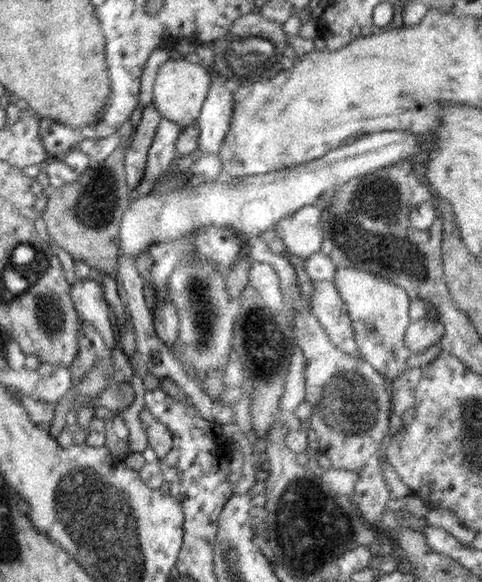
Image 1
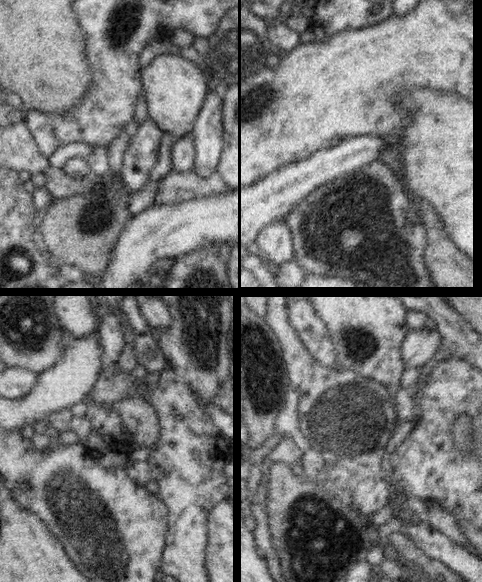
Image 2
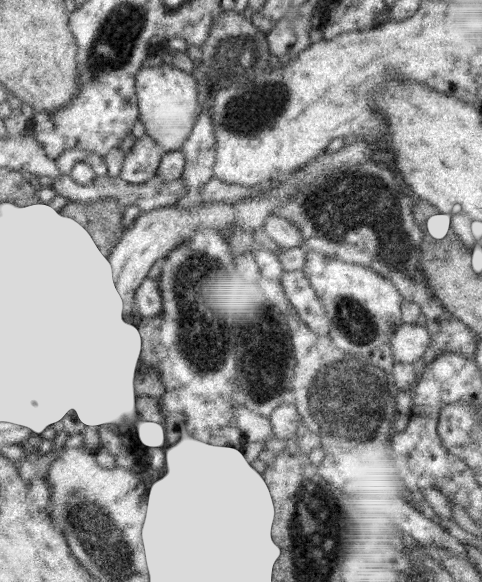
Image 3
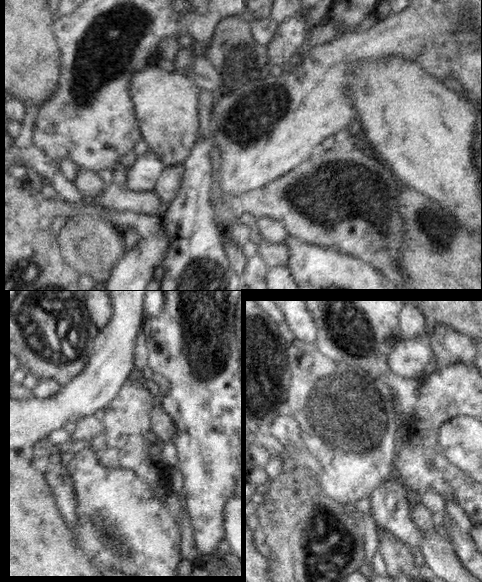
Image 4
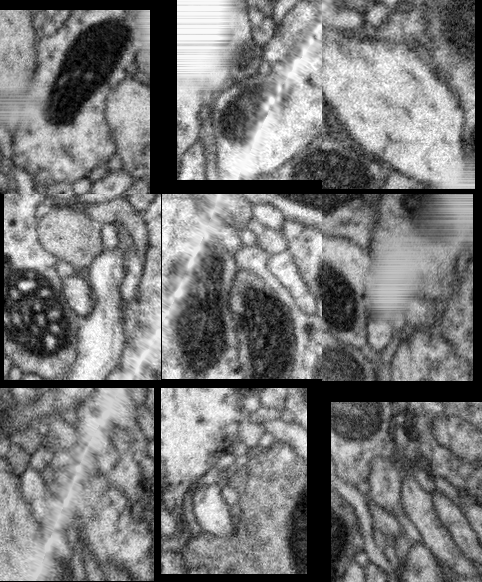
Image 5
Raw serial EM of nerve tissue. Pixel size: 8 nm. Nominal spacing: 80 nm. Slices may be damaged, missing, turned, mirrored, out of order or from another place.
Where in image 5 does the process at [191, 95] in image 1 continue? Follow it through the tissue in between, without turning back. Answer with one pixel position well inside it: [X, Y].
[140, 116]

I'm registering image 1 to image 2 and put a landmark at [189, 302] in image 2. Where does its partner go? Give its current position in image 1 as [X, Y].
[186, 293]

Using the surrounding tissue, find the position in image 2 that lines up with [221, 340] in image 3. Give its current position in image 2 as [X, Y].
[215, 352]

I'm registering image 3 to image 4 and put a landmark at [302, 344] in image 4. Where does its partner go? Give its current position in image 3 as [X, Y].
[305, 333]

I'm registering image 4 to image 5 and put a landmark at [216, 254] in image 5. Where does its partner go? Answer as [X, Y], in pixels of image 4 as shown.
[219, 274]

